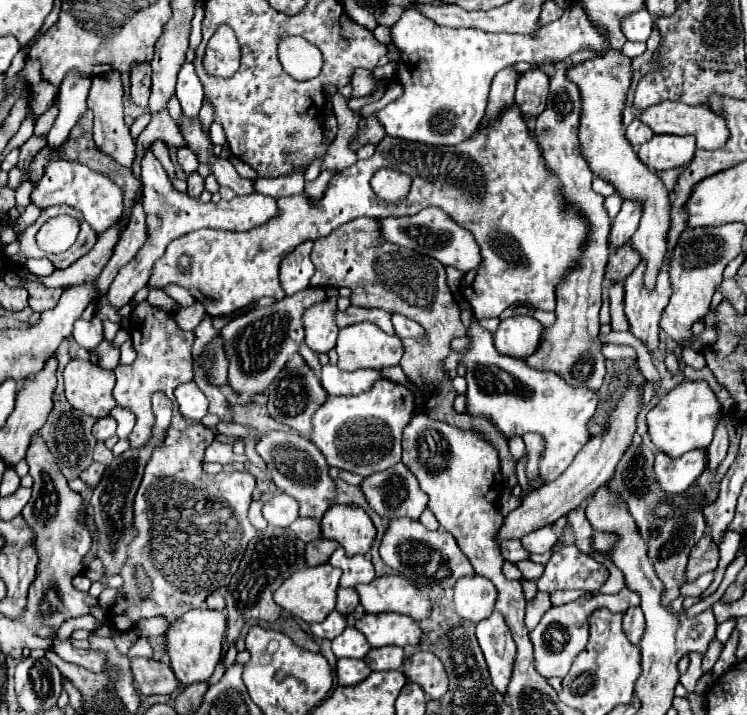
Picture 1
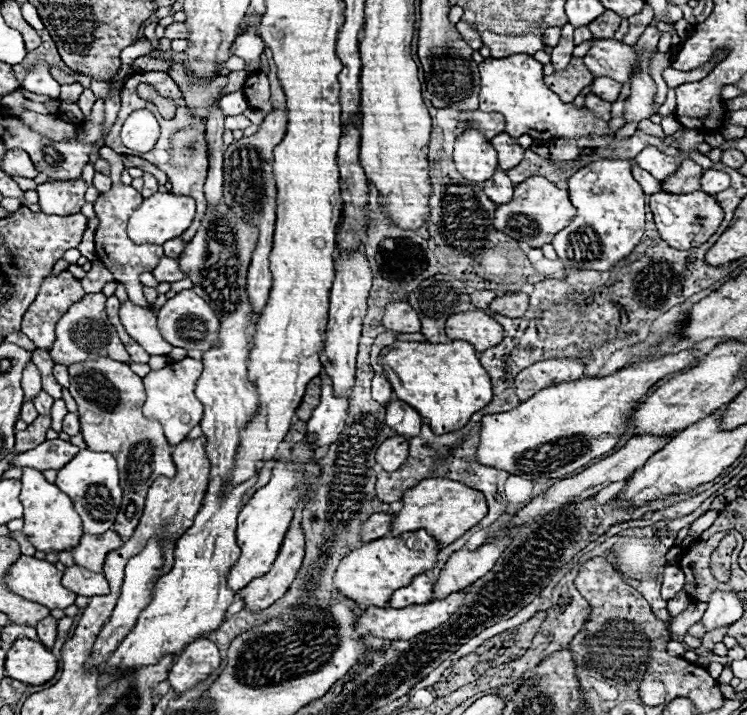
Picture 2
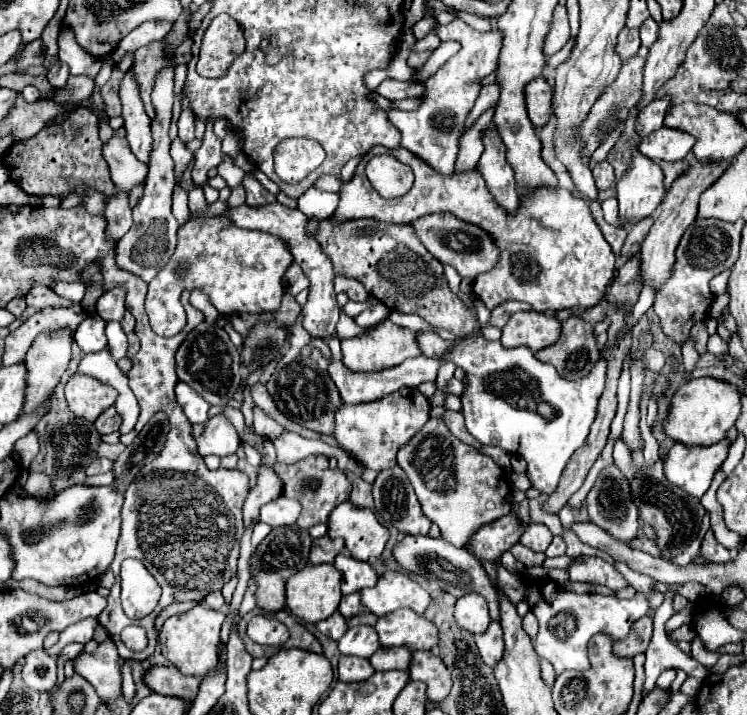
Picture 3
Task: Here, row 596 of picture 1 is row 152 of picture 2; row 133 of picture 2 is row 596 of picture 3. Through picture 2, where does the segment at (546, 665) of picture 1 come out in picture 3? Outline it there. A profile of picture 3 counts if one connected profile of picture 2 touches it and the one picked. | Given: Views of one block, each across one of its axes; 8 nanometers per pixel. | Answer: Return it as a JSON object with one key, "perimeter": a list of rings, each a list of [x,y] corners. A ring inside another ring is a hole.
{"perimeter":[[[494,562],[496,566],[496,580],[502,592],[506,592],[506,598],[512,604],[518,604],[522,600],[528,602],[532,614],[540,622],[540,632],[536,635],[533,645],[540,658],[546,658],[558,674],[564,670],[588,670],[588,642],[594,634],[608,634],[612,642],[618,642],[628,636],[632,624],[642,618],[648,612],[648,602],[642,598],[642,594],[636,594],[632,600],[620,600],[616,596],[602,596],[602,594],[576,594],[562,588],[552,586],[546,588],[546,596],[540,592],[538,586],[534,586],[530,580],[526,580],[522,574],[508,572],[500,562]]]}

